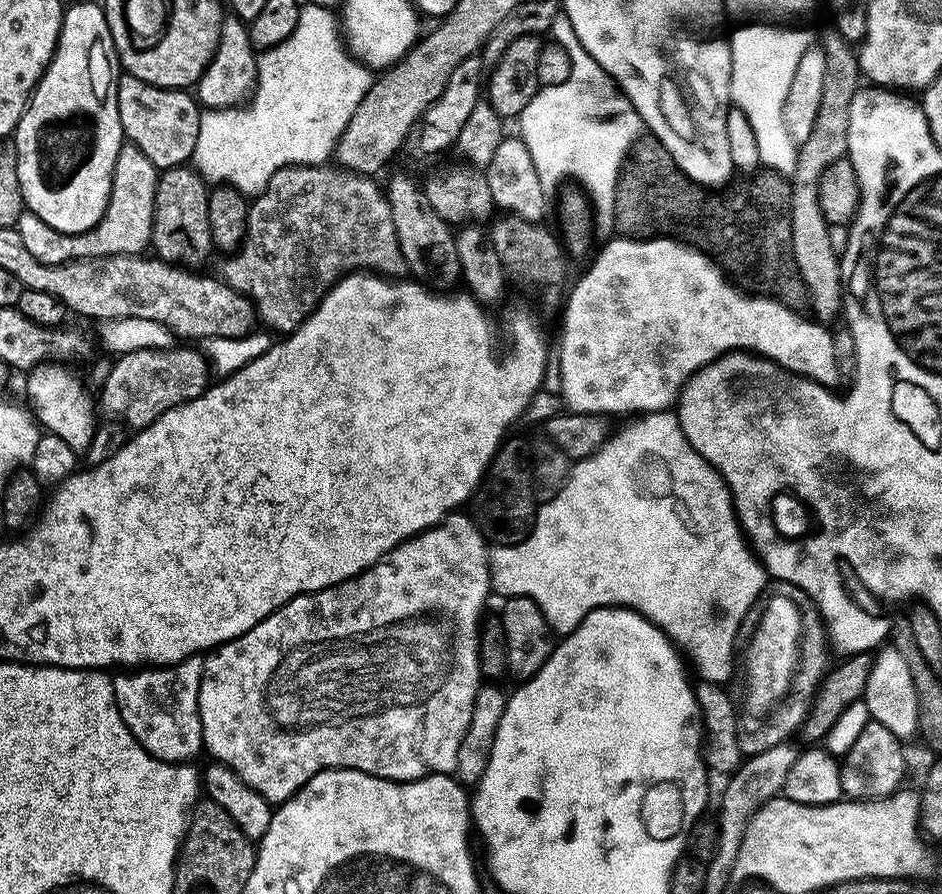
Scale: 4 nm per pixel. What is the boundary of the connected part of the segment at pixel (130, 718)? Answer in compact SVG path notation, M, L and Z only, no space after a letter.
M193 658L184 660L182 663L169 666L167 668L153 667L151 670L136 670L131 674L120 674L120 677L115 677L114 687L116 689L116 705L122 714L122 722L126 722L126 726L130 730L130 734L134 734L134 738L148 751L155 760L161 760L164 764L179 764L181 766L192 762L199 752L205 751L204 746L204 727L202 726L202 718L200 717L200 691L202 690L202 682L204 681L204 660Z

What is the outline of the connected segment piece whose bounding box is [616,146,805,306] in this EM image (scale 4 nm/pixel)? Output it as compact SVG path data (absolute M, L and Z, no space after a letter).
M651 146L652 148L637 147L632 152L630 159L627 161L623 175L620 177L620 185L617 186L617 212L616 212L616 232L621 237L629 240L678 240L690 248L696 249L697 252L703 252L709 260L715 262L741 289L751 290L755 295L761 298L771 298L780 301L782 304L789 306L795 305L795 300L805 295L804 283L800 277L800 271L794 258L794 242L792 241L792 185L789 177L781 176L779 172L764 170L755 177L756 180L748 188L748 204L731 204L728 200L723 200L723 195L715 191L703 188L701 184L689 178L681 168L674 162L672 155L664 148Z

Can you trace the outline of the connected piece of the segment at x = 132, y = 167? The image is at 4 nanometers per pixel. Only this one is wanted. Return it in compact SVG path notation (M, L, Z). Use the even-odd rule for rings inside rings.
M130 142L125 143L114 174L108 213L97 227L100 236L92 240L92 248L96 248L96 252L108 252L108 248L140 248L140 240L144 240L144 236L152 236L148 233L148 220L154 222L156 195L162 175L161 169L152 172L153 168L154 162L150 162L150 158L142 154L142 150L138 150Z

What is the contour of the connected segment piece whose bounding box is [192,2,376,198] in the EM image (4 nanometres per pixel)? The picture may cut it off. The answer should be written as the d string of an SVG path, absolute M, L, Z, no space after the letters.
M314 2L301 9L298 28L278 47L257 59L257 85L248 105L228 109L211 109L200 118L198 145L193 167L210 186L237 189L249 198L263 195L274 176L290 167L323 167L335 155L342 134L357 113L358 106L373 88L375 73L349 54L340 35L335 13Z

